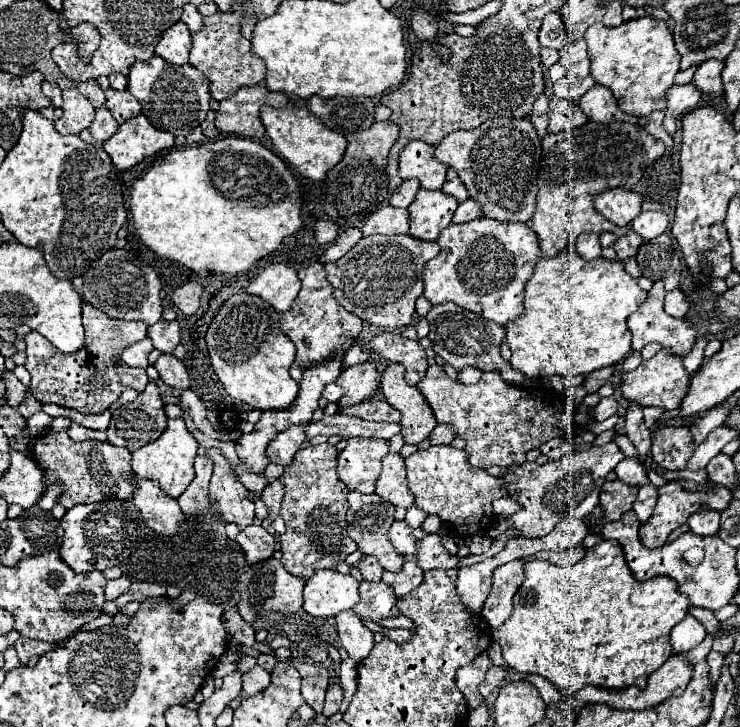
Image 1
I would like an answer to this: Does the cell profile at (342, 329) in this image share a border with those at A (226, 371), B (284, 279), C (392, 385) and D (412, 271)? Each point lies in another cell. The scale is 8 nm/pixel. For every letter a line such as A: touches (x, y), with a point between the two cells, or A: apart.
A: touches (287, 337)
B: touches (299, 290)
C: apart
D: touches (336, 298)

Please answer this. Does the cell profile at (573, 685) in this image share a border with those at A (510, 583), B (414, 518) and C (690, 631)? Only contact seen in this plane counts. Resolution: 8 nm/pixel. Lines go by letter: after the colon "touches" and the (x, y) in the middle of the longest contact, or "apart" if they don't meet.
A: touches (512, 597)
B: apart
C: touches (670, 633)

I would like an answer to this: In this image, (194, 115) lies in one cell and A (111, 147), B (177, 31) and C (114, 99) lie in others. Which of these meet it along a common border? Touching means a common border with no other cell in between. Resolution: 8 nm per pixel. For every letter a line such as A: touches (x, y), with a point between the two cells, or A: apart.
A: touches (155, 126)
B: touches (168, 61)
C: touches (135, 98)

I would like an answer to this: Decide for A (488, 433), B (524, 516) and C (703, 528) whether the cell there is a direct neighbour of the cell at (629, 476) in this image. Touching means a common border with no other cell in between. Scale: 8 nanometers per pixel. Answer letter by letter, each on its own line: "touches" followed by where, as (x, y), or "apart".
A: apart
B: touches (618, 462)
C: apart

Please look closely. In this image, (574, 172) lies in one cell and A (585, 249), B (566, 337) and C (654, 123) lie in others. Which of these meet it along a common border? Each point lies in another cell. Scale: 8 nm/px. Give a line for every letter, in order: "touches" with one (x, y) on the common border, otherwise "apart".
A: touches (588, 232)
B: touches (553, 256)
C: touches (655, 138)

